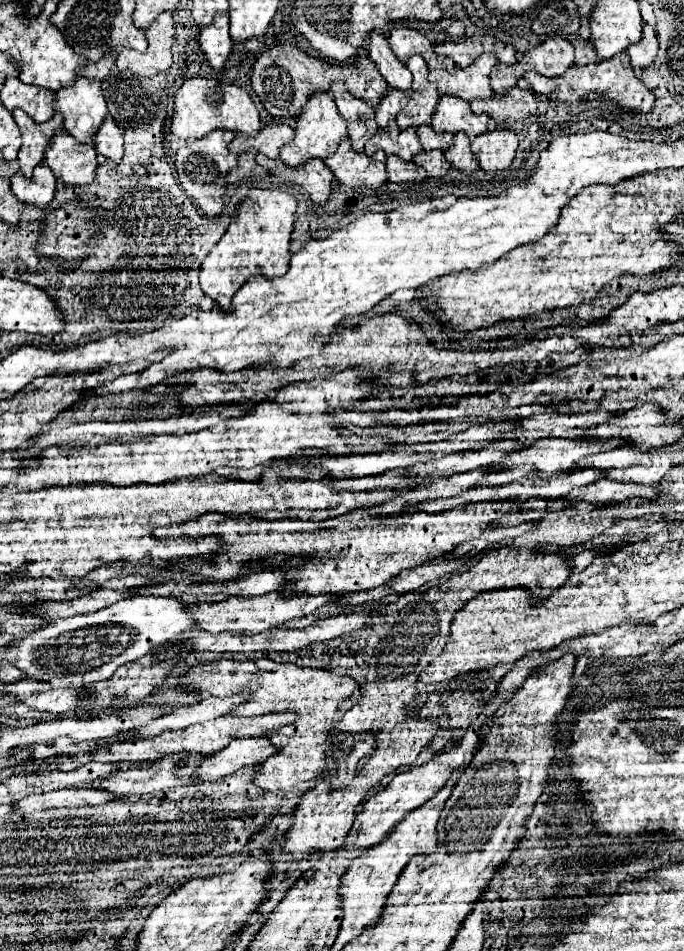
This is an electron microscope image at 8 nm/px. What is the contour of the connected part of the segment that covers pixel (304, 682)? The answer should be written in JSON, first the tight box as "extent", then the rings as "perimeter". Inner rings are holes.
{"extent":[181,659,357,791],"perimeter":[[[221,659],[221,661],[207,661],[207,663],[199,663],[195,667],[191,667],[183,679],[181,679],[181,687],[189,687],[199,691],[199,699],[205,697],[227,697],[233,693],[243,693],[243,691],[251,691],[253,697],[251,701],[239,705],[233,715],[265,715],[265,713],[277,713],[277,711],[293,711],[297,713],[297,721],[281,727],[279,731],[269,733],[267,737],[271,739],[271,743],[275,747],[279,747],[279,753],[269,757],[261,769],[255,773],[255,785],[267,791],[277,791],[277,789],[287,789],[293,787],[301,781],[309,781],[315,779],[323,773],[323,767],[327,767],[327,757],[331,753],[333,757],[333,749],[337,747],[337,743],[333,741],[333,733],[329,731],[333,727],[333,717],[337,713],[337,709],[341,707],[341,703],[345,699],[349,699],[353,695],[353,691],[357,689],[357,683],[353,677],[349,675],[335,675],[329,669],[317,669],[317,667],[299,667],[293,663],[275,663],[271,659],[255,659],[255,661],[229,661],[229,659]]]}

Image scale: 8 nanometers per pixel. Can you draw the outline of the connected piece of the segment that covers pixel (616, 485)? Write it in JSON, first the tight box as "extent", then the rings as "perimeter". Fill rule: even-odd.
{"extent":[565,479,657,503],"perimeter":[[[599,479],[589,487],[581,487],[571,491],[565,499],[569,501],[589,501],[589,503],[621,503],[633,497],[653,499],[657,495],[656,486],[637,485],[637,483],[621,483],[611,479]]]}

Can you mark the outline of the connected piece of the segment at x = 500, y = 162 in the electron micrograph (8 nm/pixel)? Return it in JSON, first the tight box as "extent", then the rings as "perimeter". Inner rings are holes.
{"extent":[471,129,517,173],"perimeter":[[[509,129],[487,131],[471,141],[471,151],[475,153],[483,171],[487,173],[503,171],[515,159],[517,135]]]}

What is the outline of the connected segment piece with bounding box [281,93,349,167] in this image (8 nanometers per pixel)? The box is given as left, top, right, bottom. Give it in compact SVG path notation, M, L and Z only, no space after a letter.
M317 93L303 107L303 111L297 119L295 139L281 149L281 161L289 167L299 167L301 163L307 163L309 159L315 159L315 157L317 159L327 159L329 155L333 155L337 151L339 143L347 137L349 137L347 135L347 123L339 115L339 111L333 103L333 97L329 93Z

